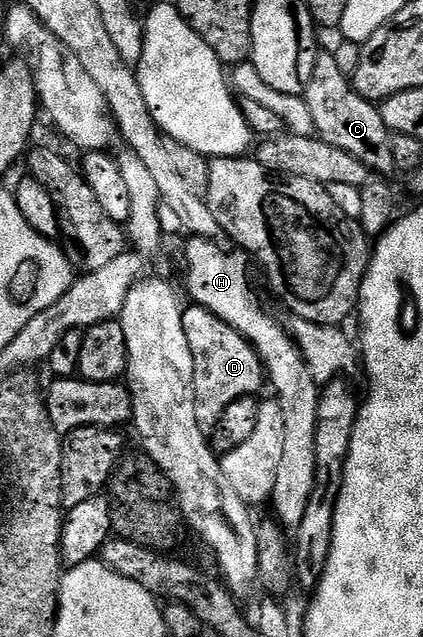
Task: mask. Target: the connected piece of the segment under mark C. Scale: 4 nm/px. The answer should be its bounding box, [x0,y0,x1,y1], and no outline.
[302,53,397,176]

